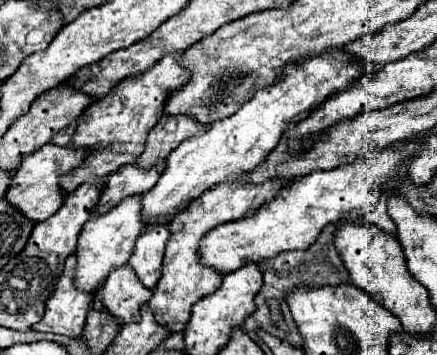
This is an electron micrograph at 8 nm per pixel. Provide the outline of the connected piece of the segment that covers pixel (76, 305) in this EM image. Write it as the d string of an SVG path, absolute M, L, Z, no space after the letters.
M74 256L64 264L64 272L56 284L54 294L46 302L46 312L38 324L32 326L36 332L54 332L68 338L80 338L86 322L86 314L92 306L92 294L80 292L74 286Z

